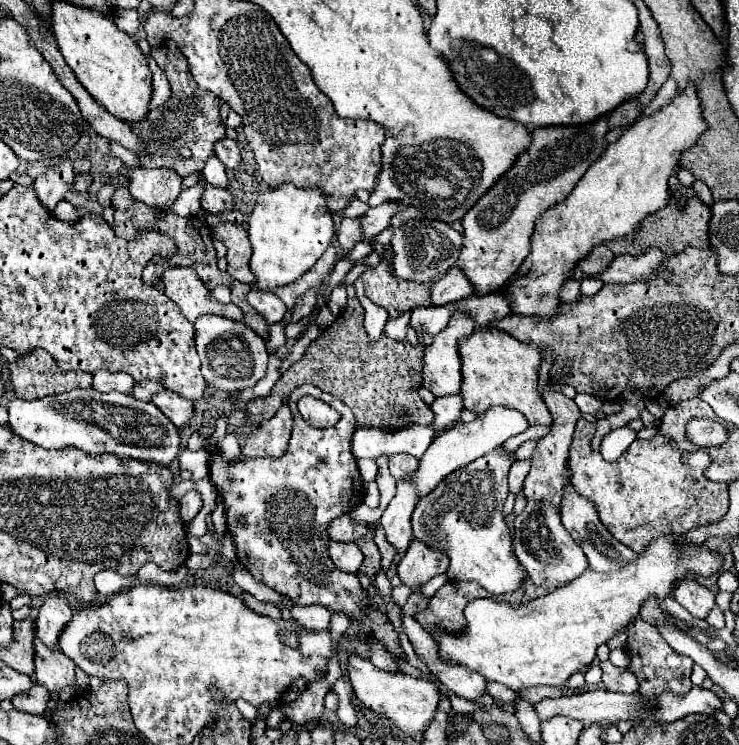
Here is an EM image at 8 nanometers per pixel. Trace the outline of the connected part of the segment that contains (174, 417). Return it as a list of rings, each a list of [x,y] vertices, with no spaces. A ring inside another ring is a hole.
[[[168,390],[154,394],[152,402],[162,410],[166,418],[172,420],[176,428],[184,428],[192,418],[192,402],[186,402],[184,398],[176,398],[176,394],[170,394]]]

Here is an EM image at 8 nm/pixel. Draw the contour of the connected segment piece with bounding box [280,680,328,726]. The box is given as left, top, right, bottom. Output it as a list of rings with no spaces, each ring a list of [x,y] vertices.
[[[324,680],[312,682],[294,702],[286,702],[280,706],[280,710],[298,726],[302,722],[316,720],[324,710],[324,696],[328,692],[328,684]]]

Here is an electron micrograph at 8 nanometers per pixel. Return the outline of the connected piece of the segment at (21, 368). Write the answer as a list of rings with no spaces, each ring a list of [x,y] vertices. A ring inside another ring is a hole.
[[[36,348],[28,354],[20,354],[10,364],[10,378],[16,390],[16,396],[22,396],[24,400],[36,400],[40,396],[66,392],[76,386],[90,388],[92,376],[88,372],[86,376],[64,372],[46,350]],[[80,382],[86,382],[86,384],[80,384]]]

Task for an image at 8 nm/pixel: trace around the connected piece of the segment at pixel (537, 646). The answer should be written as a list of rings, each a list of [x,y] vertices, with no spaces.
[[[658,536],[650,542],[648,550],[638,554],[634,562],[628,562],[622,570],[616,572],[592,572],[586,570],[574,582],[552,590],[550,594],[528,602],[526,606],[510,606],[506,602],[494,602],[490,598],[474,600],[466,606],[468,628],[462,634],[440,634],[438,630],[432,634],[440,646],[440,654],[444,660],[468,666],[482,674],[486,680],[500,682],[512,690],[524,690],[528,686],[562,686],[572,674],[584,672],[590,668],[598,646],[606,644],[618,632],[626,632],[626,628],[638,618],[642,604],[648,598],[664,600],[672,594],[674,584],[684,578],[696,576],[712,576],[722,568],[722,554],[718,550],[708,550],[704,544],[692,544],[684,540],[684,536]]]

